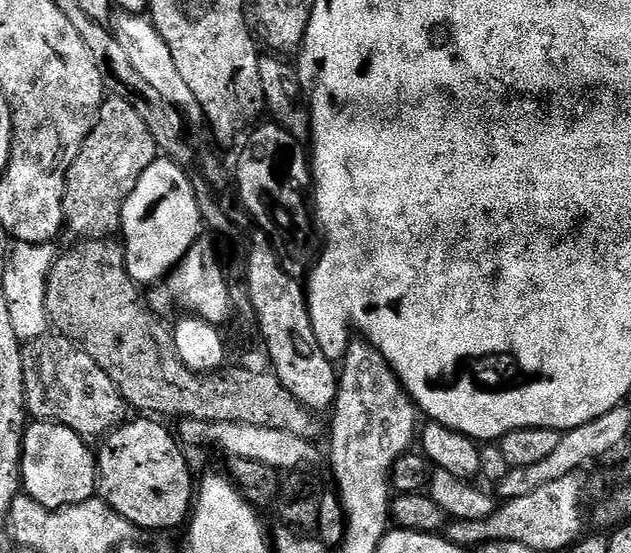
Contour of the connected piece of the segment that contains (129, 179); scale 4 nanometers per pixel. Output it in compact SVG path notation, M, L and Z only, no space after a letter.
M108 95L104 99L89 138L85 138L81 146L81 154L77 154L67 175L63 195L63 219L66 227L72 228L83 240L105 240L114 237L123 223L123 207L129 194L133 194L133 186L141 182L141 174L149 170L149 166L156 158L155 139L149 126L145 126L145 118L141 118L141 114L137 114L137 110L133 110L133 106L125 102L125 98Z

